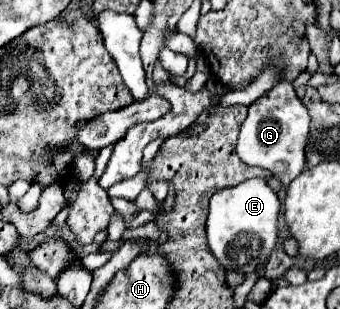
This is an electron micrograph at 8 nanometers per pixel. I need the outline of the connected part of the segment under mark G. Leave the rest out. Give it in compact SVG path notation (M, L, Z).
M277 83L271 91L249 105L249 115L241 125L237 155L247 165L259 165L271 171L285 187L305 169L305 147L309 143L309 123L305 103L297 97L291 83Z

